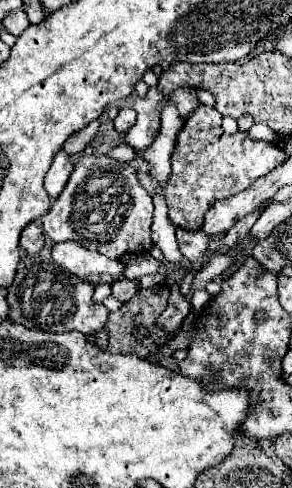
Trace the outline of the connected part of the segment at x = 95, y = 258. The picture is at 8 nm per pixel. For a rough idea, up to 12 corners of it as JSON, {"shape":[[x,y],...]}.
{"shape":[[59,242],[51,254],[83,280],[109,272],[119,280],[123,262],[91,252],[79,242]]}

